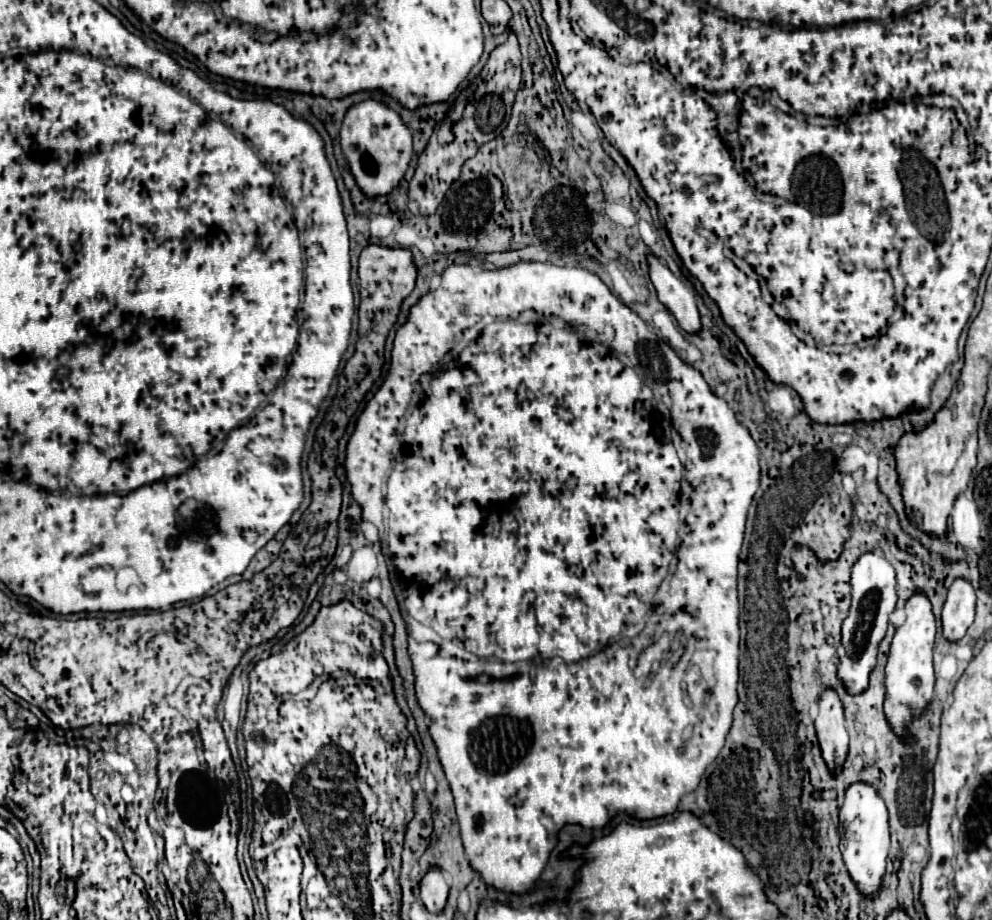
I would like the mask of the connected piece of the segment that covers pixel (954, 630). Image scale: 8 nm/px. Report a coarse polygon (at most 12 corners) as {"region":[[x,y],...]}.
{"region":[[958,577],[942,609],[948,641],[966,635],[976,615],[974,587]]}

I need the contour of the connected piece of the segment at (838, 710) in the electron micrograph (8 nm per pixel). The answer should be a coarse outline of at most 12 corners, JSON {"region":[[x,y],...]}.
{"region":[[836,689],[818,697],[816,733],[828,767],[848,751],[844,707]]}

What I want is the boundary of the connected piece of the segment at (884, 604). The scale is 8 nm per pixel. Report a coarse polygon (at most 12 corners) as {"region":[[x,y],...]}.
{"region":[[866,551],[852,567],[838,677],[868,687],[896,607],[896,571]]}

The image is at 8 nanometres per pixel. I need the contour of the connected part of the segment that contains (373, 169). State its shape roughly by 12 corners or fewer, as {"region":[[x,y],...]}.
{"region":[[374,99],[346,111],[340,145],[366,195],[390,193],[410,129]]}

